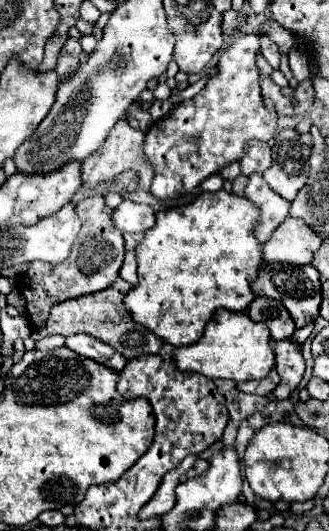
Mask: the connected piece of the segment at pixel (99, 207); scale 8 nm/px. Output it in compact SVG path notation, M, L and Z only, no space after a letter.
M94 195L80 201L76 205L76 213L82 221L82 229L78 233L78 239L72 245L68 259L64 259L60 265L34 261L30 263L28 271L16 281L16 289L26 299L28 319L34 329L44 327L52 305L72 297L102 291L116 281L124 261L124 239L122 239L122 231L117 229L111 220L112 212L113 209L106 205L102 195Z

